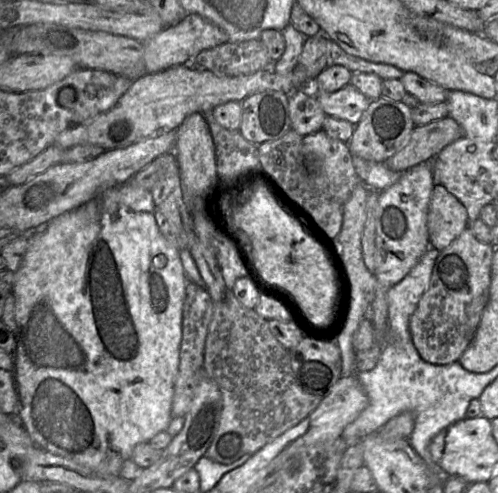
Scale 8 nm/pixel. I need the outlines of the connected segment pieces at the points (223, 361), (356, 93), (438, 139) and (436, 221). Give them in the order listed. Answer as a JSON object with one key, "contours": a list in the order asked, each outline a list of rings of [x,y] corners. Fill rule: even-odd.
{"contours":[[[[227,289],[223,299],[214,303],[204,347],[203,374],[219,386],[222,395],[219,425],[204,456],[221,464],[233,463],[244,454],[254,454],[305,419],[323,399],[306,392],[298,383],[291,367],[290,351],[273,336],[268,320],[254,309],[244,307]]],[[[351,83],[333,93],[315,93],[317,100],[327,116],[346,120],[356,125],[370,100]]],[[[451,117],[433,121],[429,124],[416,126],[407,143],[384,164],[392,171],[406,172],[412,167],[427,161],[433,160],[447,145],[464,136],[461,126]]],[[[436,184],[429,204],[427,229],[431,247],[442,251],[468,226],[465,206],[441,184]]]]}

